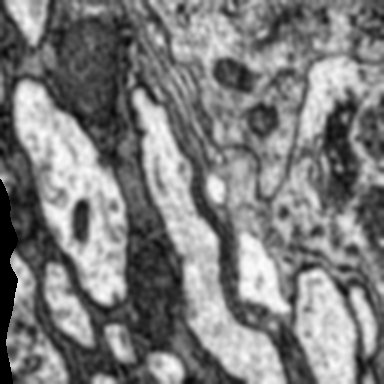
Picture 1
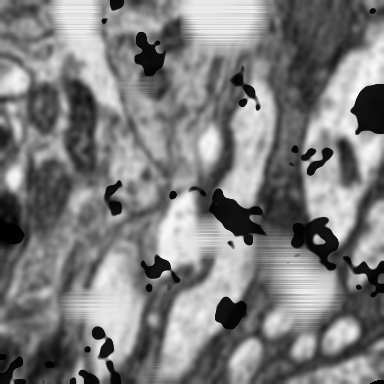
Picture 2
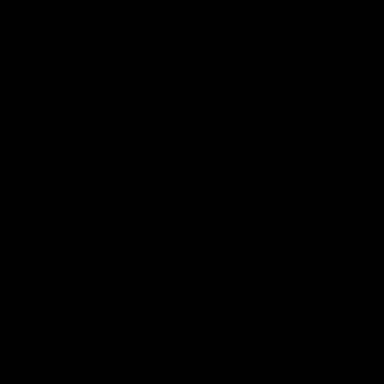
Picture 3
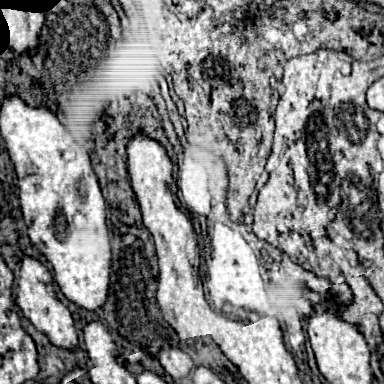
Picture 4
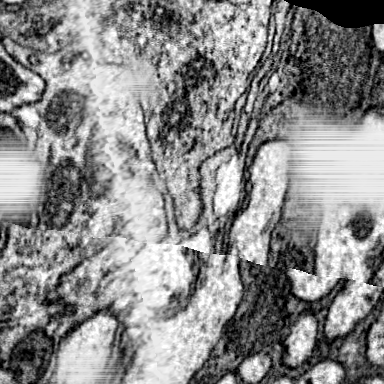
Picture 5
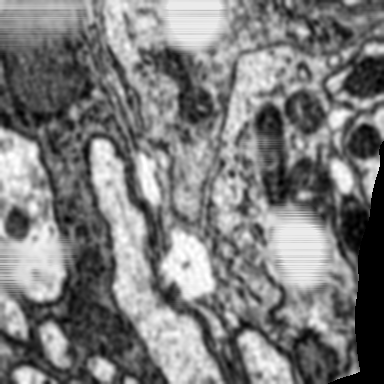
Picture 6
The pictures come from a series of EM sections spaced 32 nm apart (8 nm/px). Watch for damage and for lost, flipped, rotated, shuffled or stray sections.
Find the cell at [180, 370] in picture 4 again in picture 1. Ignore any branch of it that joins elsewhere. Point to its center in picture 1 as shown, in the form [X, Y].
[169, 370]

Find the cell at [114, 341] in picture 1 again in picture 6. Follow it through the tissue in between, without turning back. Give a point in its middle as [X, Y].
[55, 346]

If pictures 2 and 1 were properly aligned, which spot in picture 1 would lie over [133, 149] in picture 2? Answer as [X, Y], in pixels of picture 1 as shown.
[292, 184]

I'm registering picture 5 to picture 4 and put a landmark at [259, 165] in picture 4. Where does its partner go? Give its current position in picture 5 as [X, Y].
[161, 168]

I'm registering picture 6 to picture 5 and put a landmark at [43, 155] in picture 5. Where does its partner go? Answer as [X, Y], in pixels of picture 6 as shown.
[326, 157]

